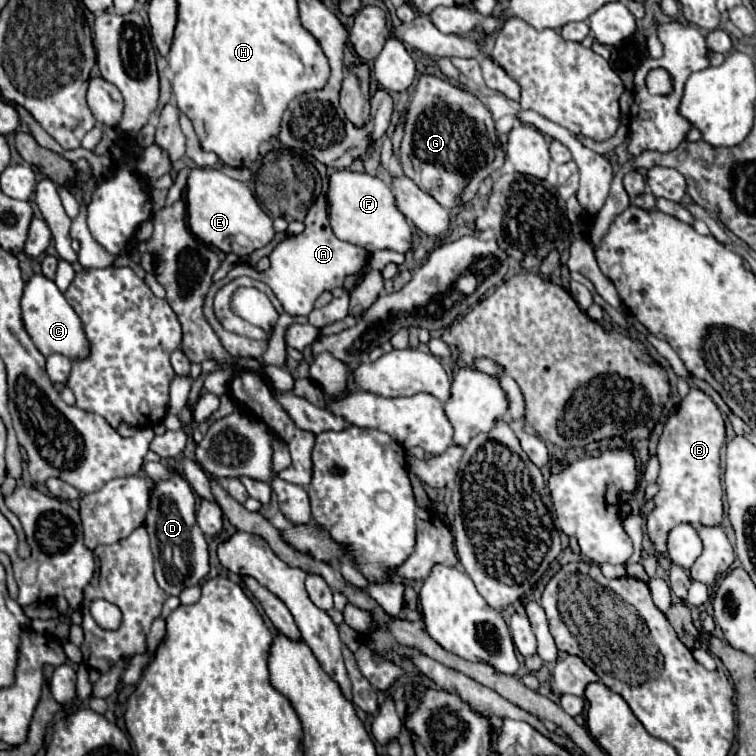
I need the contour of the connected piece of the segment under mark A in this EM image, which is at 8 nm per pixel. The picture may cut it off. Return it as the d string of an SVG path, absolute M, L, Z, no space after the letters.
M320 197L308 211L306 215L306 229L300 233L300 235L292 235L288 239L284 239L270 255L270 269L268 271L262 271L258 273L256 269L252 269L248 263L238 263L232 267L232 271L218 283L214 283L210 287L210 293L206 297L206 305L204 305L204 315L210 323L210 327L214 329L214 333L220 337L222 345L226 347L226 351L234 357L254 357L256 359L256 343L262 345L262 341L254 341L254 339L248 339L248 337L242 337L242 335L234 335L234 333L228 333L222 325L218 325L216 317L214 317L214 311L212 311L212 299L214 299L214 293L226 285L228 281L240 277L240 275L248 275L252 279L258 279L258 281L264 281L272 291L274 295L278 297L278 301L284 305L284 313L288 315L308 315L312 309L314 309L314 301L316 297L322 293L322 291L332 291L336 287L344 287L344 279L350 277L350 275L358 275L362 273L362 267L368 263L368 251L362 249L362 247L356 247L352 243L346 243L346 241L340 241L334 233L332 233L332 227L328 223L328 203L326 203L326 197Z

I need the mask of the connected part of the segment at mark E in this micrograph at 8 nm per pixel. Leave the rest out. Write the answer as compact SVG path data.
M196 167L190 171L186 185L186 207L192 233L200 241L224 253L236 253L238 257L246 257L252 251L268 245L276 235L272 227L272 217L262 211L248 185L224 175L220 169Z

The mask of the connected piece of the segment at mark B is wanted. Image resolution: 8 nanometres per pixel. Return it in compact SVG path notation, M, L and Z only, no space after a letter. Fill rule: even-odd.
M692 387L680 401L678 411L668 419L658 443L660 475L658 495L654 497L654 511L646 517L648 535L656 551L666 555L668 531L678 523L702 523L716 527L722 523L722 483L720 483L720 449L726 439L724 419L714 401L700 389Z

